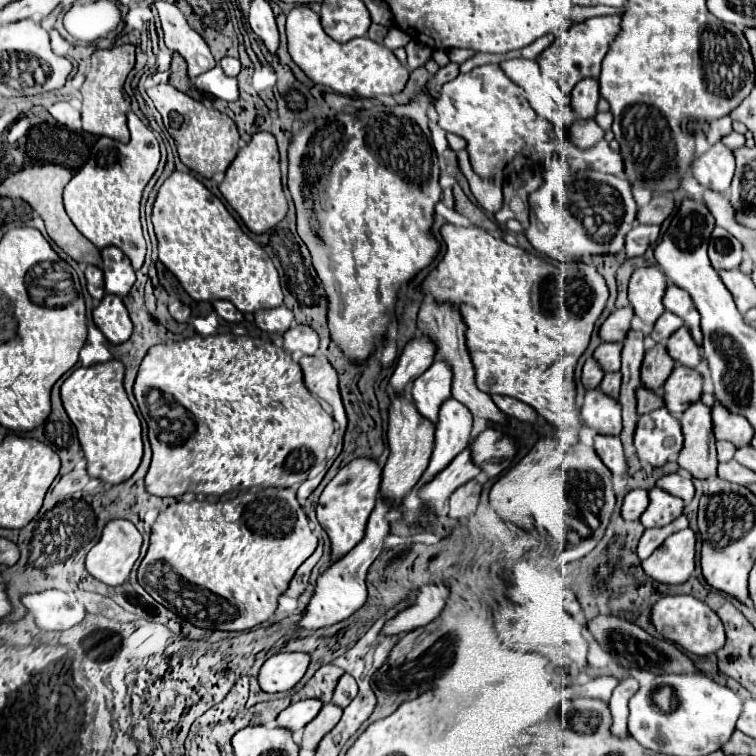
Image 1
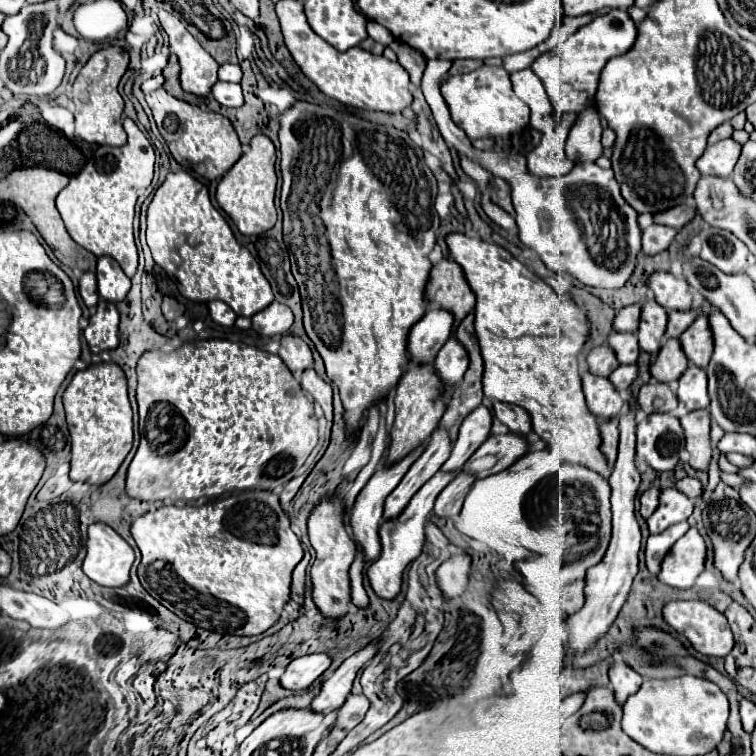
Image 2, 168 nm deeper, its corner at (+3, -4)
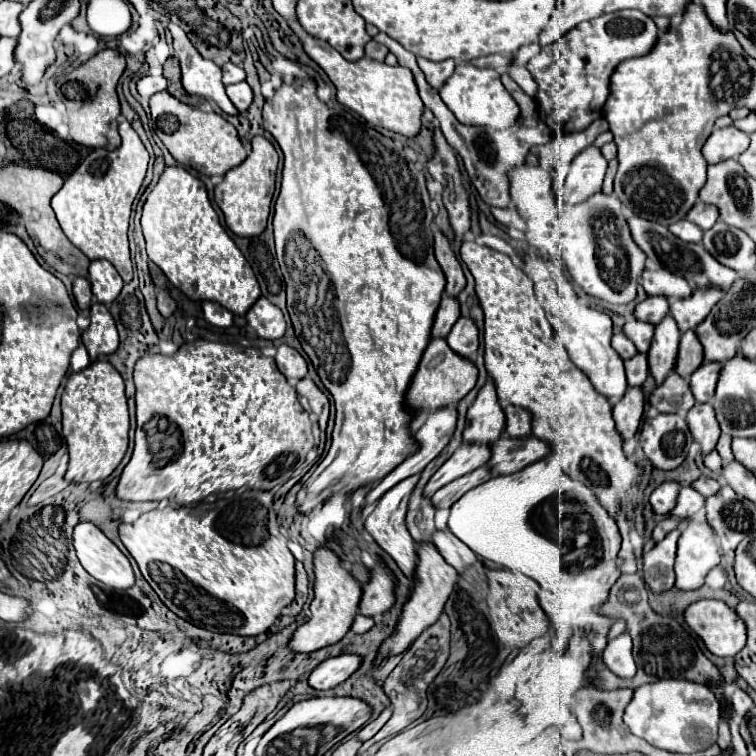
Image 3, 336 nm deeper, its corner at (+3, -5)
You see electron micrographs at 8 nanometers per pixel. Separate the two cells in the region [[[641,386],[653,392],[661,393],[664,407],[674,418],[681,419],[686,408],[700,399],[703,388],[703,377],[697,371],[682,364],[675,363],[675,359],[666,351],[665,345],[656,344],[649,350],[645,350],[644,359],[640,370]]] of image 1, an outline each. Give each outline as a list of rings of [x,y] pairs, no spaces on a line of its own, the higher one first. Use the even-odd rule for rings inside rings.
[[[656,344],[645,350],[640,370],[641,386],[659,393],[674,365],[675,359],[668,354],[665,345]]]
[[[675,363],[674,369],[661,388],[664,407],[674,418],[681,419],[686,408],[700,399],[703,377],[697,371],[682,364]]]

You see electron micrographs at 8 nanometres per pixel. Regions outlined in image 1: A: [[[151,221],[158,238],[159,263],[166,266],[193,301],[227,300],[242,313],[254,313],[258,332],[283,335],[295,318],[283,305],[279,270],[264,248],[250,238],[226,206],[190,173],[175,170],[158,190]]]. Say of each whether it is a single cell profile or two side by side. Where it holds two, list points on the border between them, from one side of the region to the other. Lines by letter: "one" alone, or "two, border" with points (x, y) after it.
A: two, border (283, 305), (258, 309), (255, 313)

